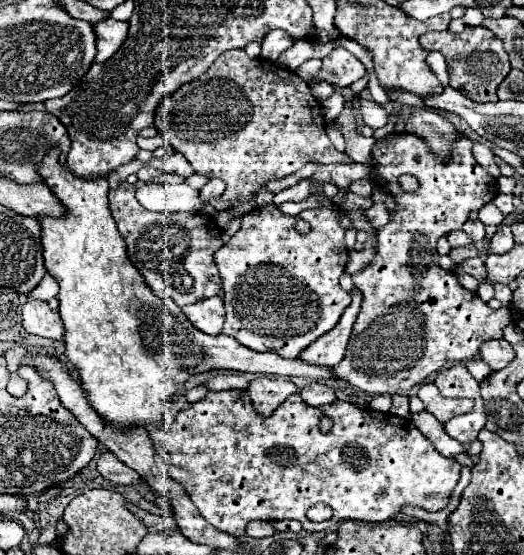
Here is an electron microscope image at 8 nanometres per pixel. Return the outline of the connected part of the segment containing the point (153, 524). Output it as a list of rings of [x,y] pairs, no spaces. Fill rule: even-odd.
[[[128,505],[128,509],[130,509],[132,513],[136,513],[136,515],[144,521],[144,525],[146,525],[150,531],[176,529],[174,517],[166,517],[166,515],[150,515],[150,513],[146,513],[144,509],[140,509],[140,507],[136,507],[136,505]]]

